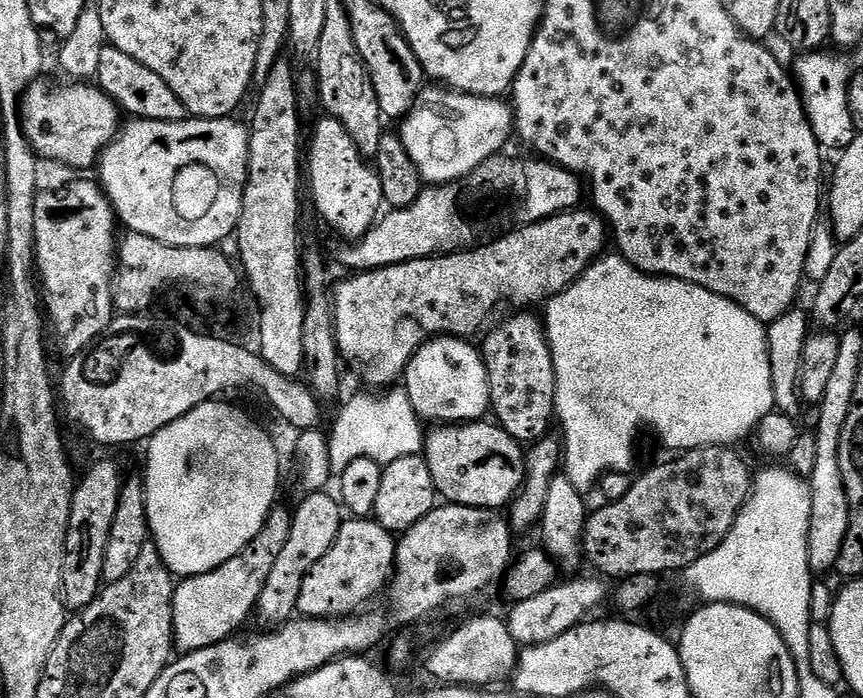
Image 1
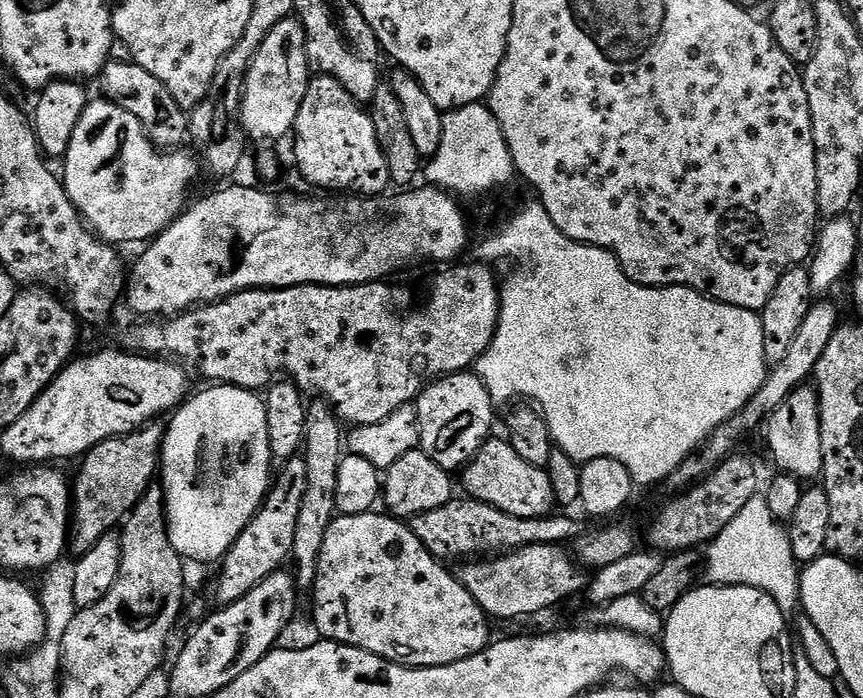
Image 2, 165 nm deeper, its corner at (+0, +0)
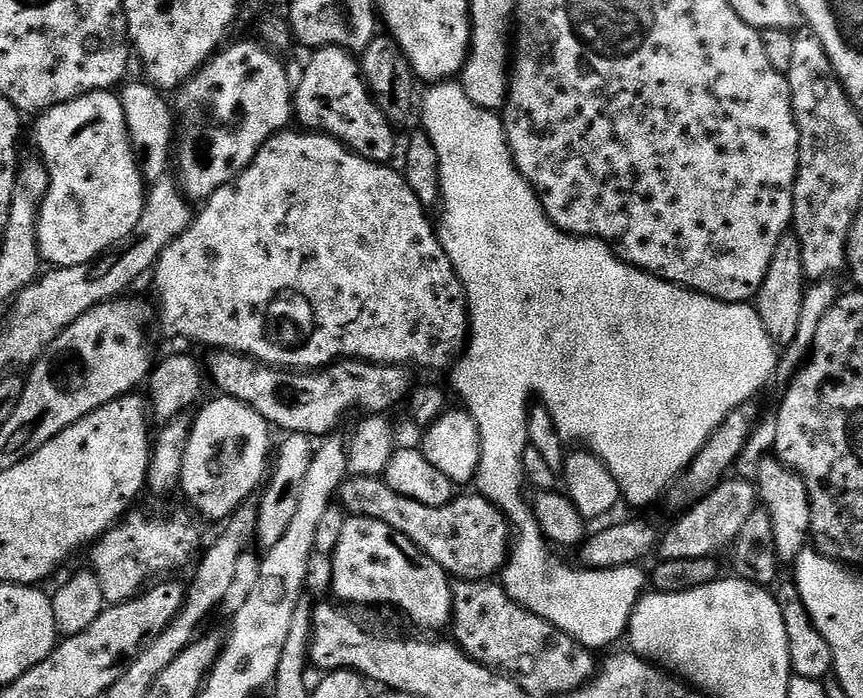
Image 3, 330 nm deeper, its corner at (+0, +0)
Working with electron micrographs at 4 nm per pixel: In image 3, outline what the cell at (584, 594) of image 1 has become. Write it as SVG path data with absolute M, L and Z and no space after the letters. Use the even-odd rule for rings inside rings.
M726 478L706 498L690 509L669 532L663 533L659 555L665 560L674 558L706 558L720 554L723 548L731 549L752 511L758 507L758 489L751 479Z

